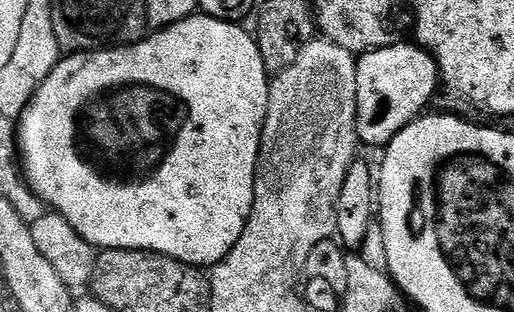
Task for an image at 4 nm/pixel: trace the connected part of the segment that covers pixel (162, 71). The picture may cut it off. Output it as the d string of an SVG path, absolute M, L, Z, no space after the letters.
M189 18L180 20L176 24L171 24L168 28L161 28L153 31L151 34L145 35L143 40L139 40L137 44L129 44L126 48L102 48L95 52L73 52L65 55L60 63L56 65L56 69L52 71L44 80L39 91L36 92L28 109L24 115L18 120L18 148L22 153L22 168L26 173L26 179L33 192L44 201L45 205L52 204L59 215L64 216L68 222L84 238L88 244L97 250L107 250L110 248L133 248L139 252L157 252L163 256L169 256L175 260L181 260L184 264L193 266L215 266L221 264L234 250L234 246L242 238L244 228L248 225L248 220L252 216L252 208L256 204L256 174L260 167L260 143L264 140L264 123L268 117L268 107L272 101L272 85L270 83L270 73L264 59L260 53L260 45L256 43L256 37L251 31L247 32L244 26L230 20L213 20L211 18L203 18L204 20L196 20L197 18Z

